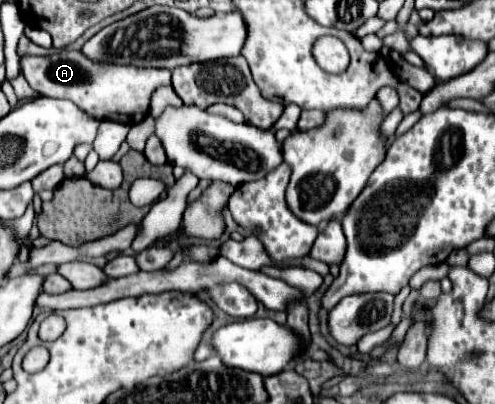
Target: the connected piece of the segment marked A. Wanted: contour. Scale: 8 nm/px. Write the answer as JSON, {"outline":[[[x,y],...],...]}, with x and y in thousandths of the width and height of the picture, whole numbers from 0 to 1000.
{"outline":[[[123,121],[95,141],[42,141],[42,181],[51,186],[63,220],[91,240],[139,245],[160,260],[172,280],[196,285],[200,300],[220,295],[253,309],[273,309],[301,280],[301,250],[317,215],[345,210],[341,171],[281,171],[261,161],[196,161],[180,156],[164,126]]]}

